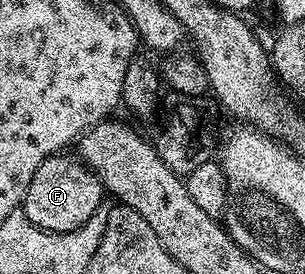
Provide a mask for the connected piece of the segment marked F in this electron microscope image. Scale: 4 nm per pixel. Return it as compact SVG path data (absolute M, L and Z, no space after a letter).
M71 153L52 154L34 172L34 180L30 180L30 188L26 188L24 215L38 228L46 232L74 232L74 228L82 228L90 216L105 201L106 191L98 176L89 170L79 157Z

